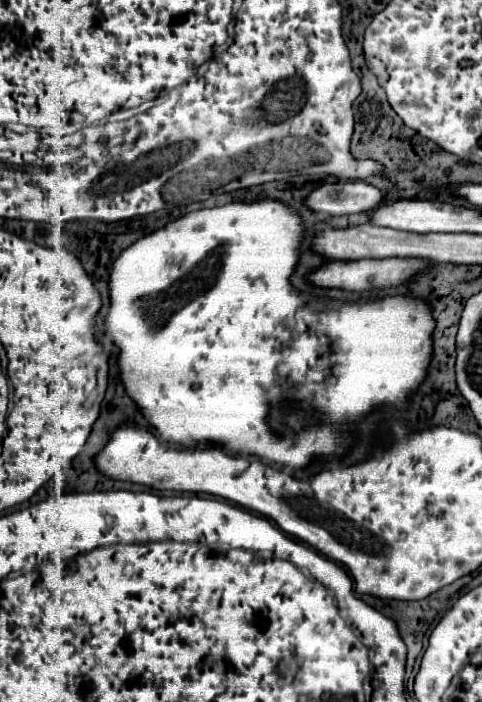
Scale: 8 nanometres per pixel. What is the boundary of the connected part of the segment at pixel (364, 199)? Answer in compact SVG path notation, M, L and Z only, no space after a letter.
M340 181L318 187L306 199L306 205L318 213L356 215L372 213L384 203L384 195L374 185L364 181Z

